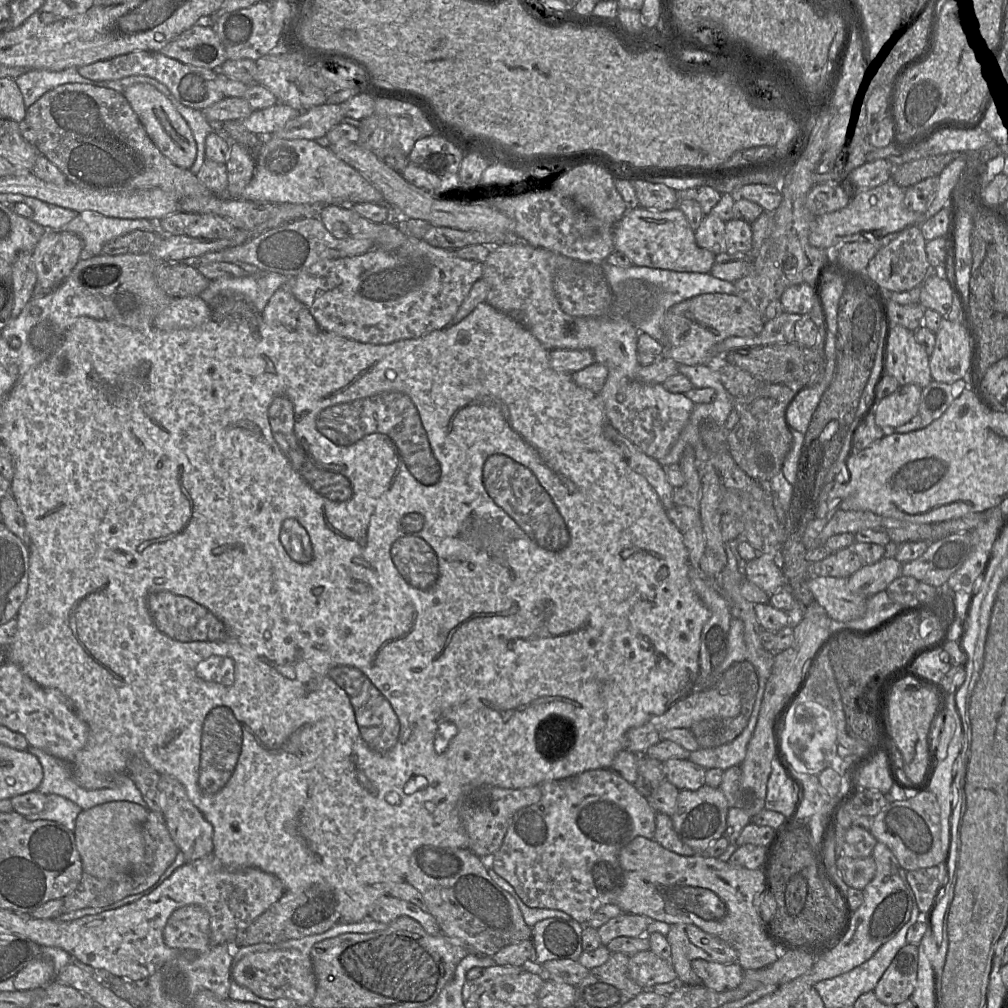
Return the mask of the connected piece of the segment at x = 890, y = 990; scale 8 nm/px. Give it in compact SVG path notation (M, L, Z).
M905 944L894 956L874 992L884 1004L896 1006L909 999L915 989L918 945Z

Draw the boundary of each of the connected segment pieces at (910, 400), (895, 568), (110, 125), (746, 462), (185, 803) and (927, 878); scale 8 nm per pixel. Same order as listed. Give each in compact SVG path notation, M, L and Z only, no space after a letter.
M916 384L900 385L889 396L879 400L875 410L875 422L884 430L895 430L910 421L917 413L922 388Z
M883 557L874 564L864 565L849 577L848 587L855 594L870 598L901 576L901 569L902 563L895 557Z
M82 83L59 85L44 93L26 107L24 120L37 136L36 147L65 175L68 182L104 194L127 193L159 188L175 197L180 210L190 213L215 214L237 229L252 230L276 214L278 204L212 194L189 169L173 164L152 142L125 96L115 90Z
M761 383L755 392L733 399L739 421L727 433L729 452L739 468L760 483L769 482L781 472L792 448L793 436L786 422L786 409L799 390L784 384Z
M160 775L158 782L160 805L174 843L183 853L186 863L202 859L213 852L213 826L189 799L184 786L169 775Z
M938 866L906 872L914 899L923 915L928 915L933 907L934 897L940 886L939 872Z

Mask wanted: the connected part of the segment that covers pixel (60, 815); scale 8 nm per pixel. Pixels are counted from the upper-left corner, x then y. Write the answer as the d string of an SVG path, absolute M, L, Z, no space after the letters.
M49 794L45 809L36 814L25 816L28 820L51 820L62 824L74 832L76 819L82 809L72 801L56 795Z

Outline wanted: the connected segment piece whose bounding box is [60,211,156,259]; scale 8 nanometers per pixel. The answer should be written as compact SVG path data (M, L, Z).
M84 211L60 230L76 234L82 239L80 259L88 259L102 254L104 245L109 241L130 232L156 232L156 221L107 217L98 212Z

